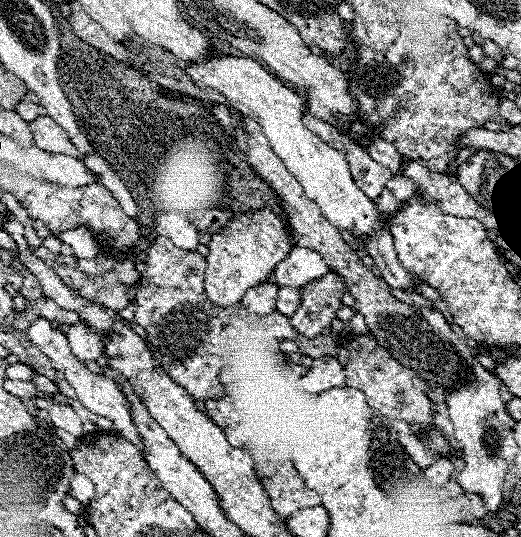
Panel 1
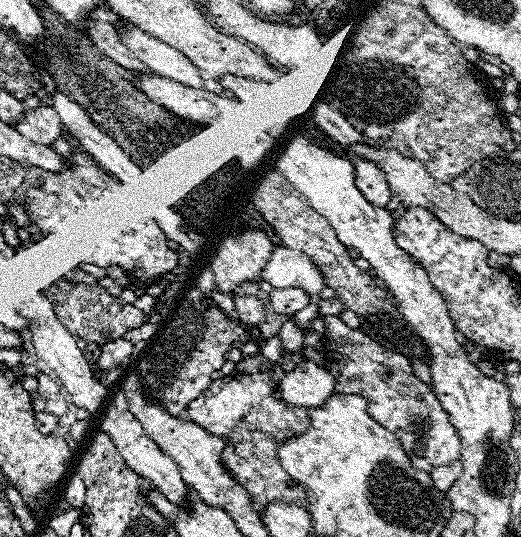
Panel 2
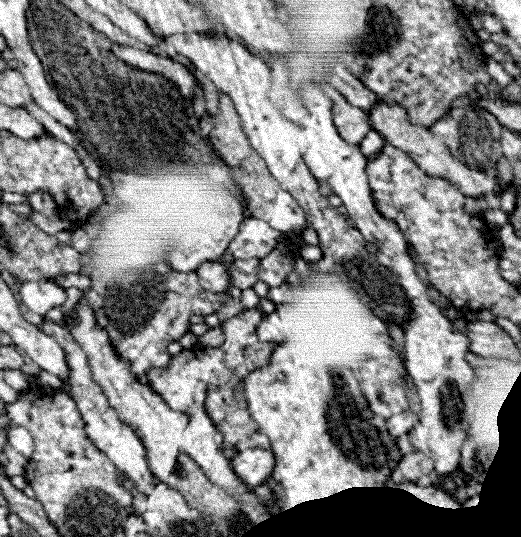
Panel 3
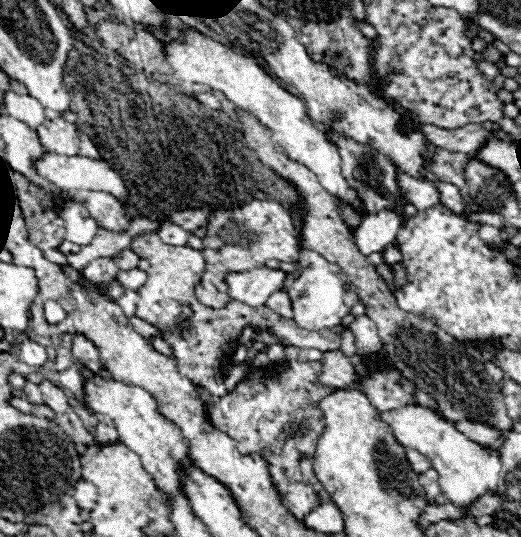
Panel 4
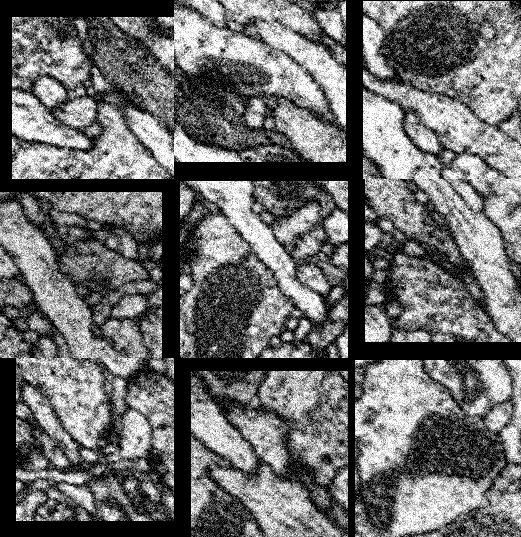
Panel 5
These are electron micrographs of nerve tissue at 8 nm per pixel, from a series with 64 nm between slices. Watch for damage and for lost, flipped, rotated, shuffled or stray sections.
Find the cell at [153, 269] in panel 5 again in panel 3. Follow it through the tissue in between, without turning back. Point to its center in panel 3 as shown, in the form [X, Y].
[81, 242]

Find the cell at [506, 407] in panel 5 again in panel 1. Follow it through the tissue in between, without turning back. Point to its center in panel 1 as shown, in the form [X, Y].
[441, 472]

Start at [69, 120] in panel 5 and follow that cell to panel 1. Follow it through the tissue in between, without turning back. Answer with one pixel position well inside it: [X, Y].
[49, 136]

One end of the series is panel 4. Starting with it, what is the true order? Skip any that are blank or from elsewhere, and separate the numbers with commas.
4, 1, 3, 2, 5

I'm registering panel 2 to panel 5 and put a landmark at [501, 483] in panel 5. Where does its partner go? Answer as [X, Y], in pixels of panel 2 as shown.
[449, 536]

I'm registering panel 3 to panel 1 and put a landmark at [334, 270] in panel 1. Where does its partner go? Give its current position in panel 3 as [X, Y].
[307, 216]

